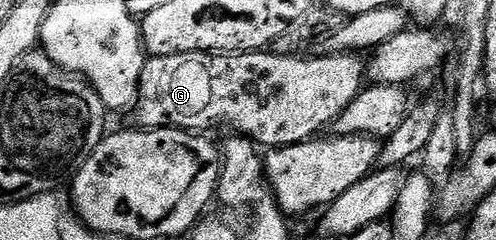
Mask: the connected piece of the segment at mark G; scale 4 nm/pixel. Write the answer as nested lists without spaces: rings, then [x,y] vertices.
[[[206,52],[201,54],[177,54],[176,56],[164,56],[163,58],[151,58],[147,57],[146,63],[144,64],[144,72],[140,76],[140,84],[138,85],[138,101],[134,103],[132,107],[132,115],[134,114],[133,125],[135,127],[144,130],[160,130],[163,128],[177,128],[179,130],[188,130],[191,132],[206,132],[209,126],[218,126],[223,122],[226,126],[235,126],[239,135],[245,136],[250,139],[251,142],[257,144],[262,148],[277,148],[279,146],[291,146],[297,142],[308,142],[311,138],[321,135],[322,130],[325,128],[333,127],[334,122],[344,112],[344,108],[348,108],[348,104],[352,104],[352,100],[356,100],[356,96],[364,89],[364,79],[366,78],[366,67],[363,59],[358,54],[324,54],[321,56],[313,56],[314,58],[302,58],[306,56],[299,56],[298,54],[276,54],[273,52]]]

